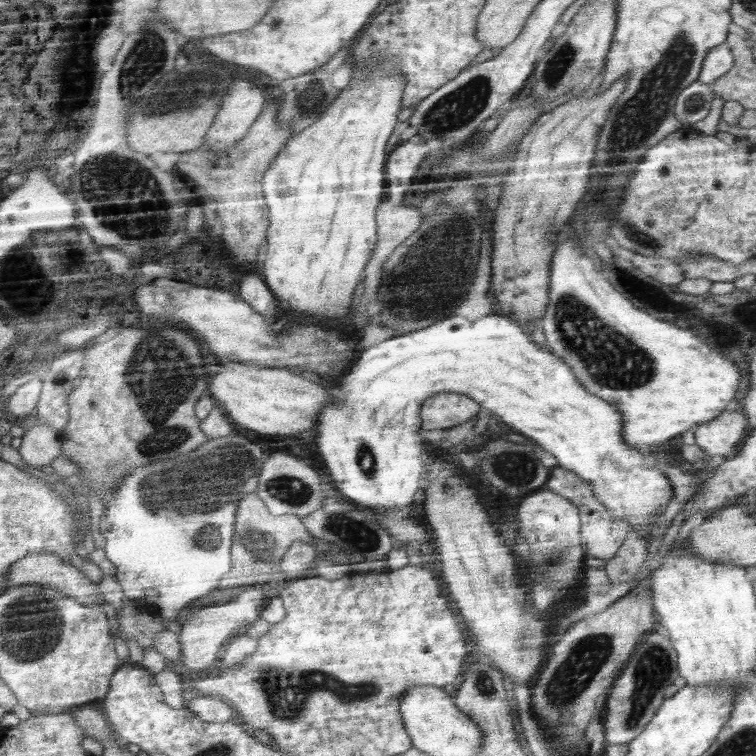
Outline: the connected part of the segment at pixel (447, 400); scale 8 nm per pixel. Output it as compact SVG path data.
M460 393L434 395L421 408L422 431L449 429L474 418L481 403Z

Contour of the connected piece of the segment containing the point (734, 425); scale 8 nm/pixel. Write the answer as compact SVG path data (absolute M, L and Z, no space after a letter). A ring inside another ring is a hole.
M730 410L713 421L698 425L693 431L695 443L700 448L711 456L721 454L726 458L728 452L734 454L740 449L745 438L749 436L750 428L746 416L736 410Z

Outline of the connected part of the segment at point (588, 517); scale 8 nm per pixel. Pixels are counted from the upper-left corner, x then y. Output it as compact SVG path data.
M560 466L554 468L552 476L546 482L548 490L567 498L578 507L581 515L581 536L585 538L586 546L589 547L588 557L591 562L604 566L604 563L613 560L614 556L620 552L621 545L625 538L629 536L630 524L628 520L618 520L609 507L604 506L598 499L594 491L594 486L582 478L581 475L574 474L572 470L566 470Z

